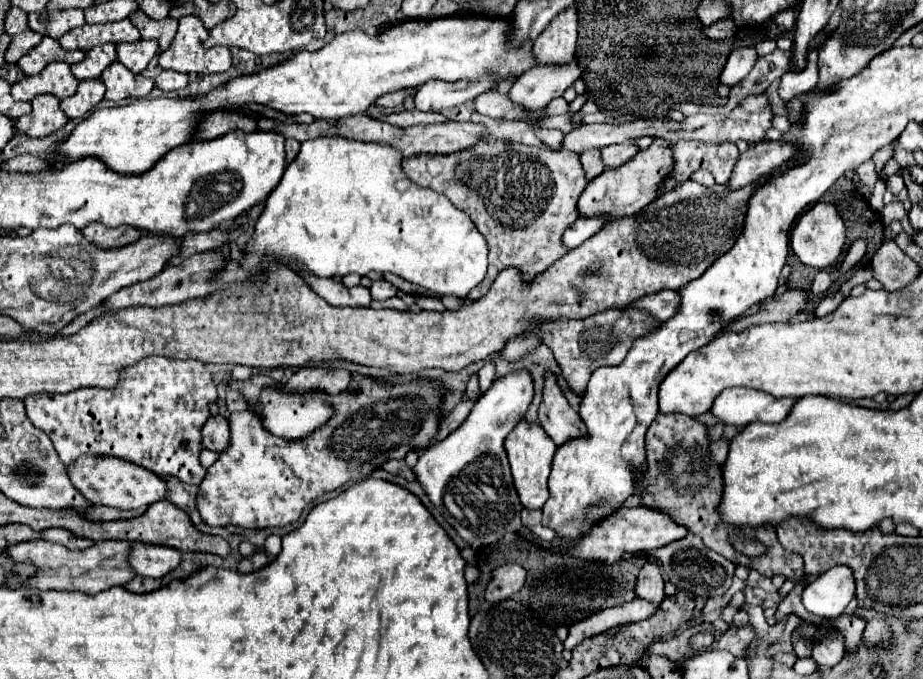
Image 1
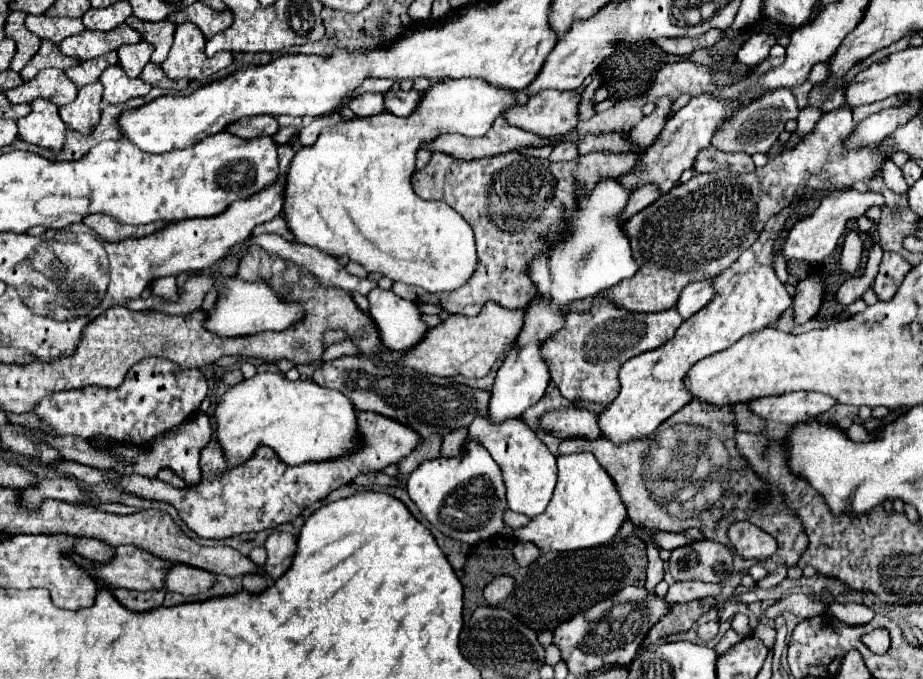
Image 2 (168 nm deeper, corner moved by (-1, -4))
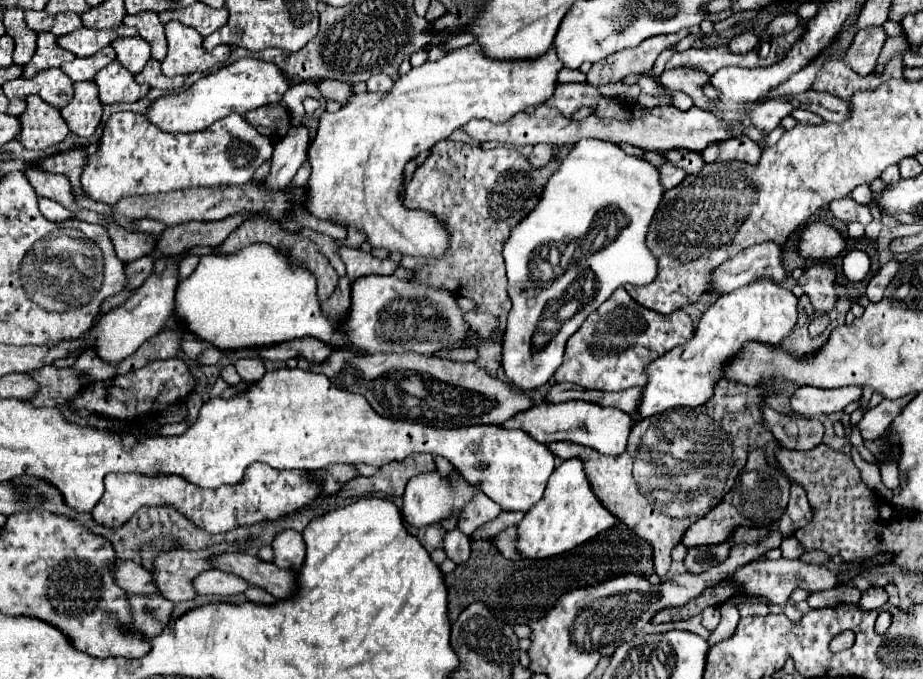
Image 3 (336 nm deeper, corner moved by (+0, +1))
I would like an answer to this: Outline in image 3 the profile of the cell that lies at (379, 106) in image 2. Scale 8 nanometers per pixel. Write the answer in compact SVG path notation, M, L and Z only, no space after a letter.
M320 80L316 82L316 88L326 100L336 100L340 104L346 104L346 100L352 96L352 84L338 82L338 80Z

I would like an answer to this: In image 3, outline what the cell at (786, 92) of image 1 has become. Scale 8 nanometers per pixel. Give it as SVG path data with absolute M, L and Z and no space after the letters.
M872 26L872 28L860 30L860 34L854 36L854 42L848 48L848 58L846 60L848 60L852 70L860 76L866 76L866 74L874 72L878 54L880 54L886 38L888 36L886 36L882 26Z

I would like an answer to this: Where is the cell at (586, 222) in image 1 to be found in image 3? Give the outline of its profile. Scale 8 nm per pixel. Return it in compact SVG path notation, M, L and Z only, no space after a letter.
M662 164L660 170L662 170L662 186L664 186L664 190L670 190L670 188L678 186L688 176L686 172L682 172L682 168L674 168L672 164Z

